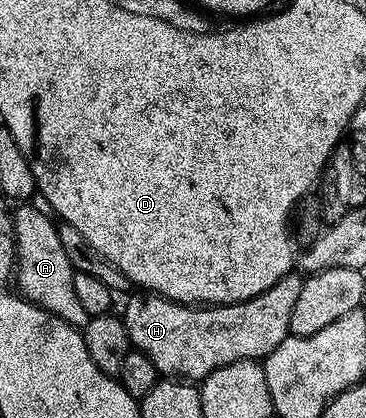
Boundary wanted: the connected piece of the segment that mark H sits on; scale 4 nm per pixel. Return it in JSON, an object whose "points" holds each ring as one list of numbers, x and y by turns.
{"points":[[291,273,280,277,272,289,264,289,256,297,239,303,223,303,221,305,187,305,174,303,171,299,165,299,163,295,151,295,149,293,131,294,126,308,120,311,122,324,128,329,131,348,144,357,152,360,156,365,159,376,177,377,182,381,201,381,211,375,216,369,224,365,232,365,236,361,245,359,265,360,266,356,280,345,290,334,290,322,292,321,292,309,300,298,303,276]]}

